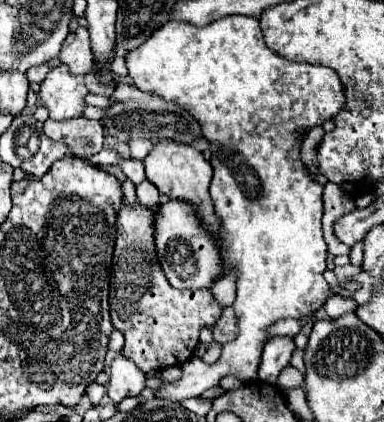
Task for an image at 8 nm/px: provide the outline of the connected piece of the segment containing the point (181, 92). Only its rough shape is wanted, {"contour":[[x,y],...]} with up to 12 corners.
{"contour":[[169,20],[133,84],[211,142],[237,336],[157,396],[257,380],[269,326],[335,296],[299,134],[339,76],[259,20]]}

